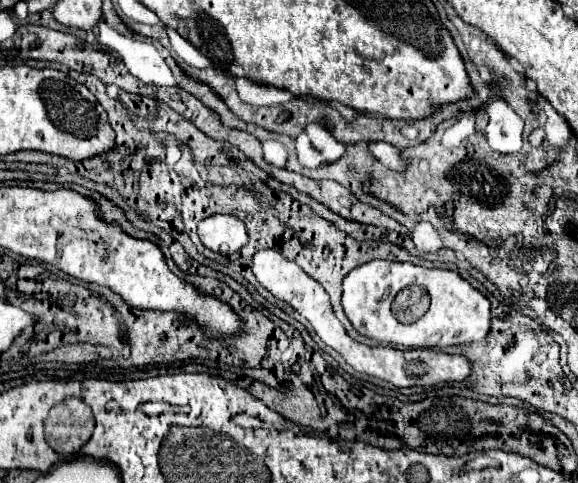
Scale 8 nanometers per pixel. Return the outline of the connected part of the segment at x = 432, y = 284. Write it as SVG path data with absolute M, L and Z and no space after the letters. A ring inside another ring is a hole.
M376 259L352 269L344 277L342 307L352 327L358 333L360 333L360 317L362 317L362 327L366 337L388 345L432 349L432 347L448 347L448 345L482 341L490 333L490 301L480 291L476 291L468 281L464 281L454 271L426 269L412 263L394 263L394 261ZM410 285L428 289L432 299L428 313L414 321L398 319L390 311L394 295Z

